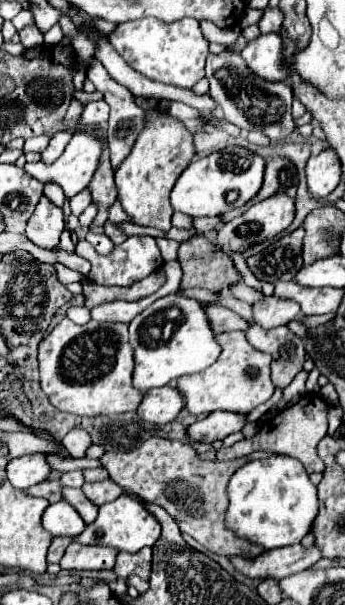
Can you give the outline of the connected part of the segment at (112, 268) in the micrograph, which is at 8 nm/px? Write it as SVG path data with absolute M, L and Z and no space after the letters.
M131 235L127 237L125 243L115 245L115 249L109 255L99 255L87 241L79 241L77 255L85 257L91 263L91 271L87 275L87 279L91 279L97 285L119 285L119 287L127 287L143 277L147 277L149 273L153 273L155 269L159 269L163 265L157 241L153 237L141 237L141 235Z

